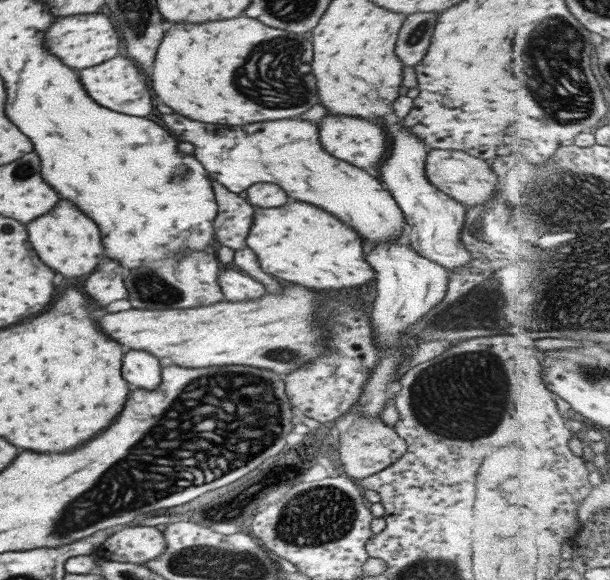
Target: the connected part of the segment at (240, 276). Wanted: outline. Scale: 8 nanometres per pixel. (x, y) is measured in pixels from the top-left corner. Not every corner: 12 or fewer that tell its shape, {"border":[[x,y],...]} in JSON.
{"border":[[228,270],[217,282],[225,301],[259,299],[266,289],[242,271]]}

